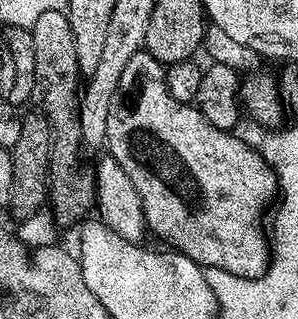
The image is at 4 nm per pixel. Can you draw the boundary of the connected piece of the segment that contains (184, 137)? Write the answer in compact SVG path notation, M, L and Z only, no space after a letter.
M144 50L137 52L123 69L123 76L119 78L117 93L111 98L111 110L107 114L107 134L105 135L105 144L107 145L108 155L113 156L119 166L123 166L123 172L127 178L131 178L131 184L141 198L141 204L146 213L146 223L150 229L159 236L163 236L168 242L170 249L181 252L187 258L194 260L202 268L225 269L231 273L239 273L241 276L255 277L265 272L269 266L269 257L271 255L271 242L267 237L267 232L261 229L261 218L259 213L263 210L263 205L271 198L271 193L276 193L276 173L262 158L260 151L256 147L248 148L239 137L233 136L232 131L216 128L204 114L200 107L193 104L184 104L175 98L171 98L171 90L167 90L165 85L166 65L160 64L153 55Z

